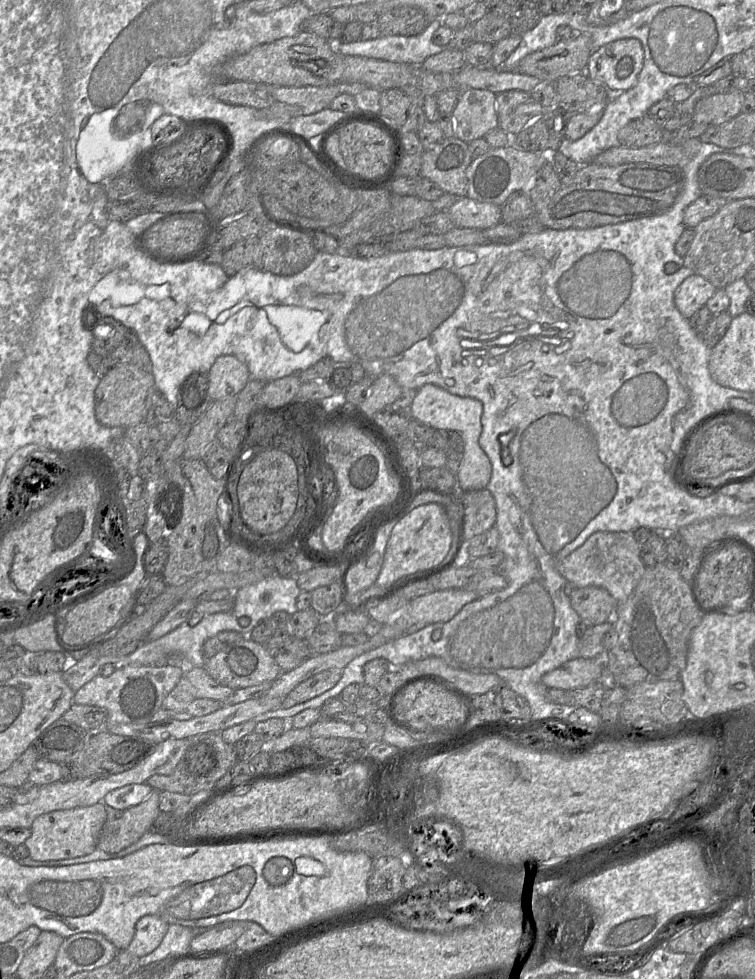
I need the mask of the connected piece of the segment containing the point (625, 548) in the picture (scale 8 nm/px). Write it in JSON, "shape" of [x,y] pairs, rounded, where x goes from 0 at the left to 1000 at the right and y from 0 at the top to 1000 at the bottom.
{"shape":[[[789,543],[768,559],[739,574],[736,580],[758,601],[796,600],[803,602],[817,613],[819,617],[824,617],[830,614],[856,581],[848,563],[848,555],[837,543]]]}

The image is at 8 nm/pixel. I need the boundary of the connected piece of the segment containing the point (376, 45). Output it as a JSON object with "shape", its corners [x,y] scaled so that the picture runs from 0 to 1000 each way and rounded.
{"shape":[[[585,19],[575,21],[551,37],[502,37],[494,41],[474,41],[465,44],[442,44],[452,56],[475,57],[499,61],[559,66],[570,57],[587,52],[572,42],[575,33],[585,26]]]}

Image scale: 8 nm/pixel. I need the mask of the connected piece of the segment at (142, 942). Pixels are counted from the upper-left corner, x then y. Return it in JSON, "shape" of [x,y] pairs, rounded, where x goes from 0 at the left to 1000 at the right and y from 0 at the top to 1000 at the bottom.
{"shape":[[[212,936],[187,937],[180,942],[177,957],[167,970],[183,979],[200,973],[217,958],[223,945]]]}

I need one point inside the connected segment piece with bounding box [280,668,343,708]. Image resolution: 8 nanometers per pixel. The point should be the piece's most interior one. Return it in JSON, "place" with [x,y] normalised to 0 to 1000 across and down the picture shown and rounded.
{"place":[420,699]}

